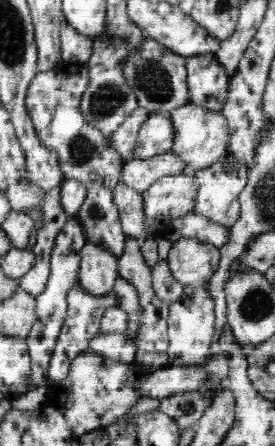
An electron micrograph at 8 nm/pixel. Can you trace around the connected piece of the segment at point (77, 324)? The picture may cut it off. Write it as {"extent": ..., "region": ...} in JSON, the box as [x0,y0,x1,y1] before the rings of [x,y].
{"extent":[49,286,117,384],"region":[[[74,286],[74,290],[70,293],[70,298],[68,298],[68,318],[66,318],[66,324],[64,324],[64,328],[60,332],[60,338],[57,338],[56,350],[52,354],[52,363],[49,371],[50,382],[60,384],[64,380],[68,380],[74,358],[78,358],[82,352],[85,352],[90,338],[101,331],[104,308],[112,303],[117,304],[112,294],[107,298],[92,300],[79,289],[79,286]]]}

